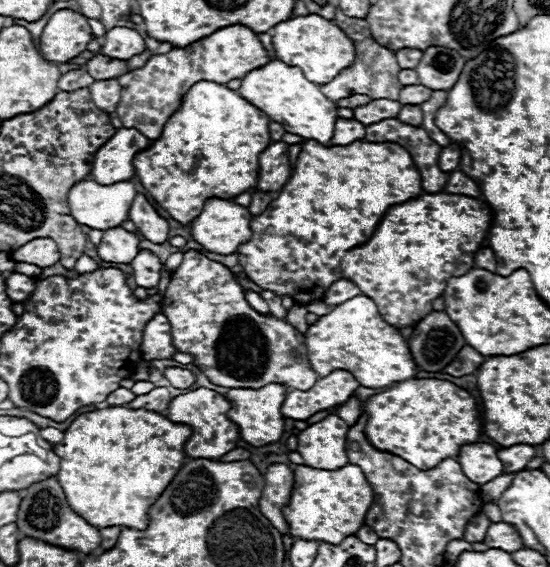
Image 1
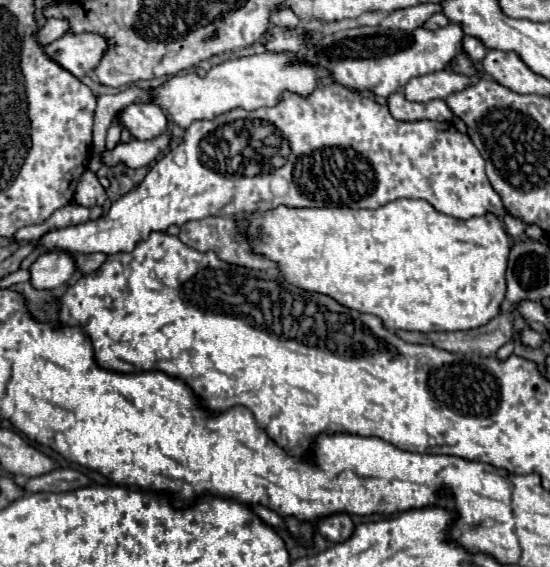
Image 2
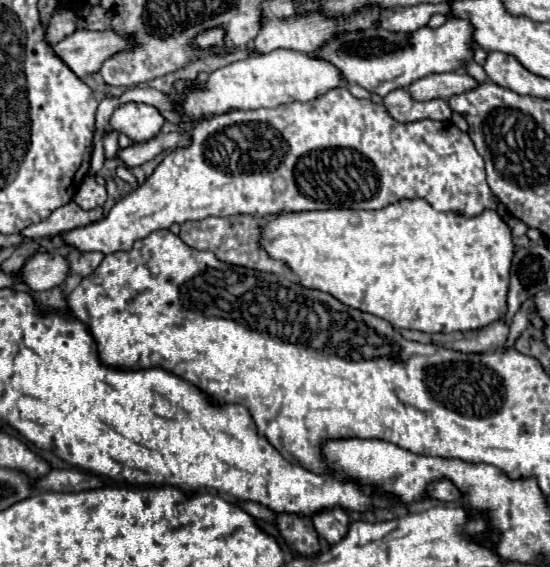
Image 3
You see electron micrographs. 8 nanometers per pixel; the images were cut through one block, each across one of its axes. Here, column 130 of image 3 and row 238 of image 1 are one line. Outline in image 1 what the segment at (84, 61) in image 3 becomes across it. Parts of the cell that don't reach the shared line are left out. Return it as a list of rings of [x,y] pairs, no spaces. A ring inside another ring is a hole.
[[[36,238],[36,240],[30,240],[28,244],[20,246],[16,252],[12,252],[12,260],[46,268],[60,260],[60,252],[58,252],[54,240]]]

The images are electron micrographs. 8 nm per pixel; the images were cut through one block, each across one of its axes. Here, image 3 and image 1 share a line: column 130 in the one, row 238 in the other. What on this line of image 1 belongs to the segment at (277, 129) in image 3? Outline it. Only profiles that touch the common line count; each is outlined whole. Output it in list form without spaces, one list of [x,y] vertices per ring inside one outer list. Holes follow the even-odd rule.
[[[210,198],[200,216],[192,222],[190,234],[208,252],[234,254],[252,234],[250,212],[232,200]]]

